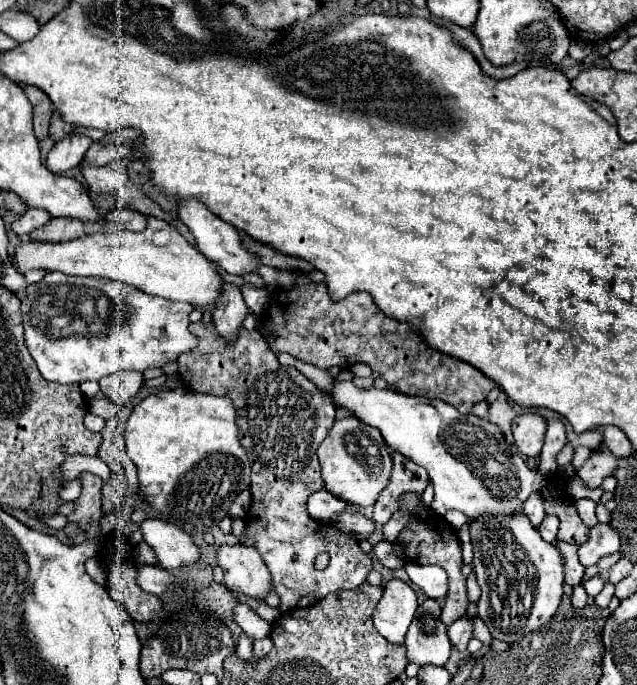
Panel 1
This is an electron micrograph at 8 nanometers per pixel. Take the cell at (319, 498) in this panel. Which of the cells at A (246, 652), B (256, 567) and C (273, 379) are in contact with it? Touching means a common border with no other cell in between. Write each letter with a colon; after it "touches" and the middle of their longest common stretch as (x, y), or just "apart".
A: apart
B: apart
C: touches (307, 509)

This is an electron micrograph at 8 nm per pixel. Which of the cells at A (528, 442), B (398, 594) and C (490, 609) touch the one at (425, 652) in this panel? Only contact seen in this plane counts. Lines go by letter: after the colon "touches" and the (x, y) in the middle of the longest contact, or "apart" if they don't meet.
A: apart
B: touches (410, 624)
C: apart

